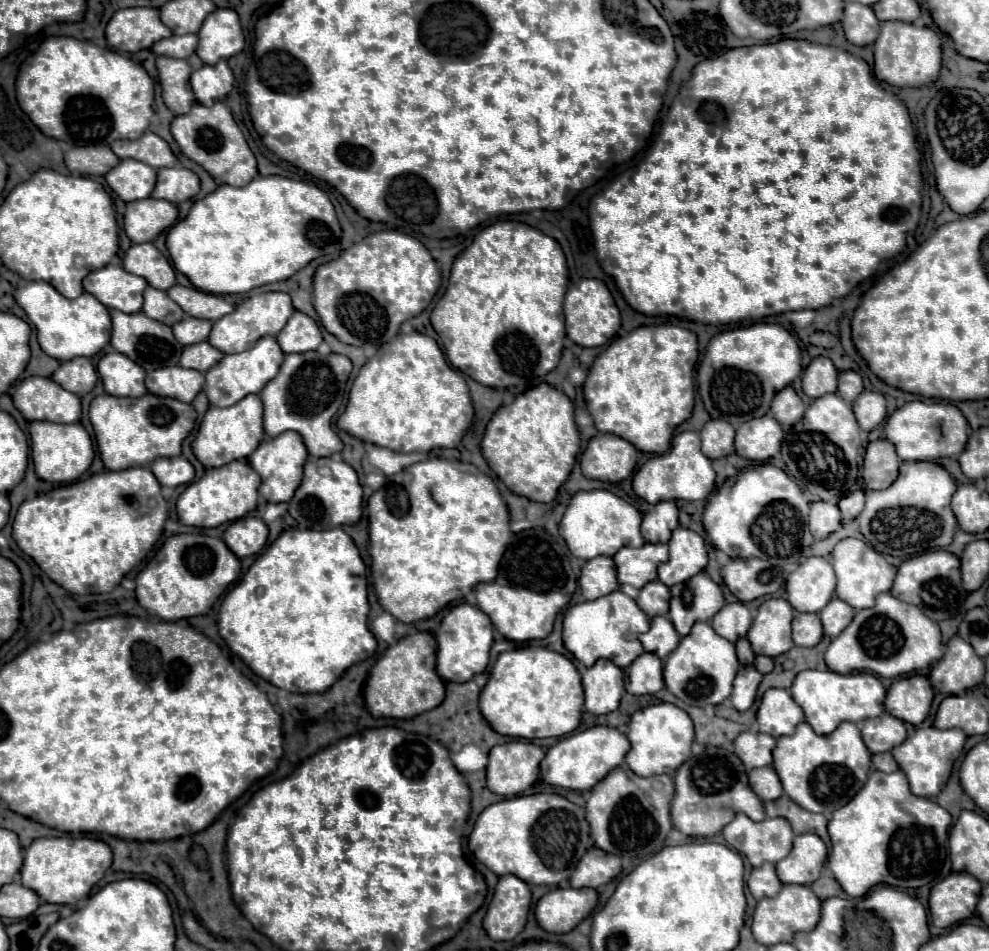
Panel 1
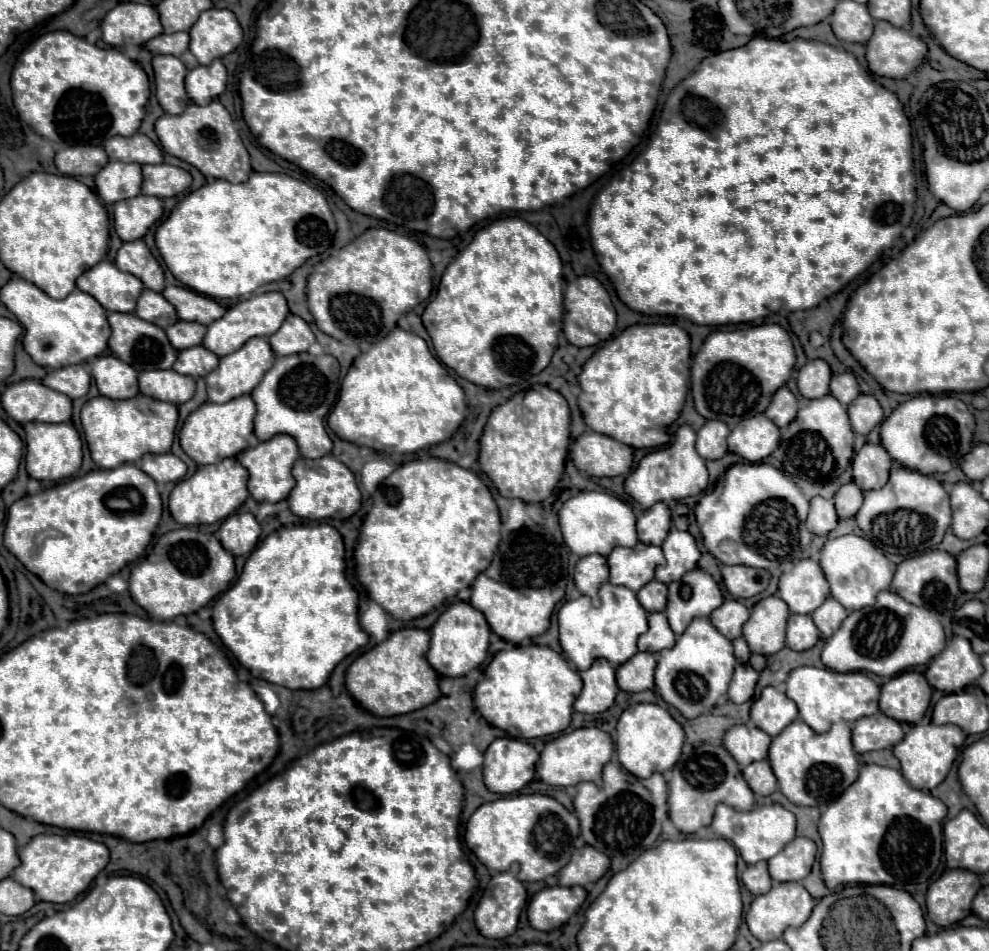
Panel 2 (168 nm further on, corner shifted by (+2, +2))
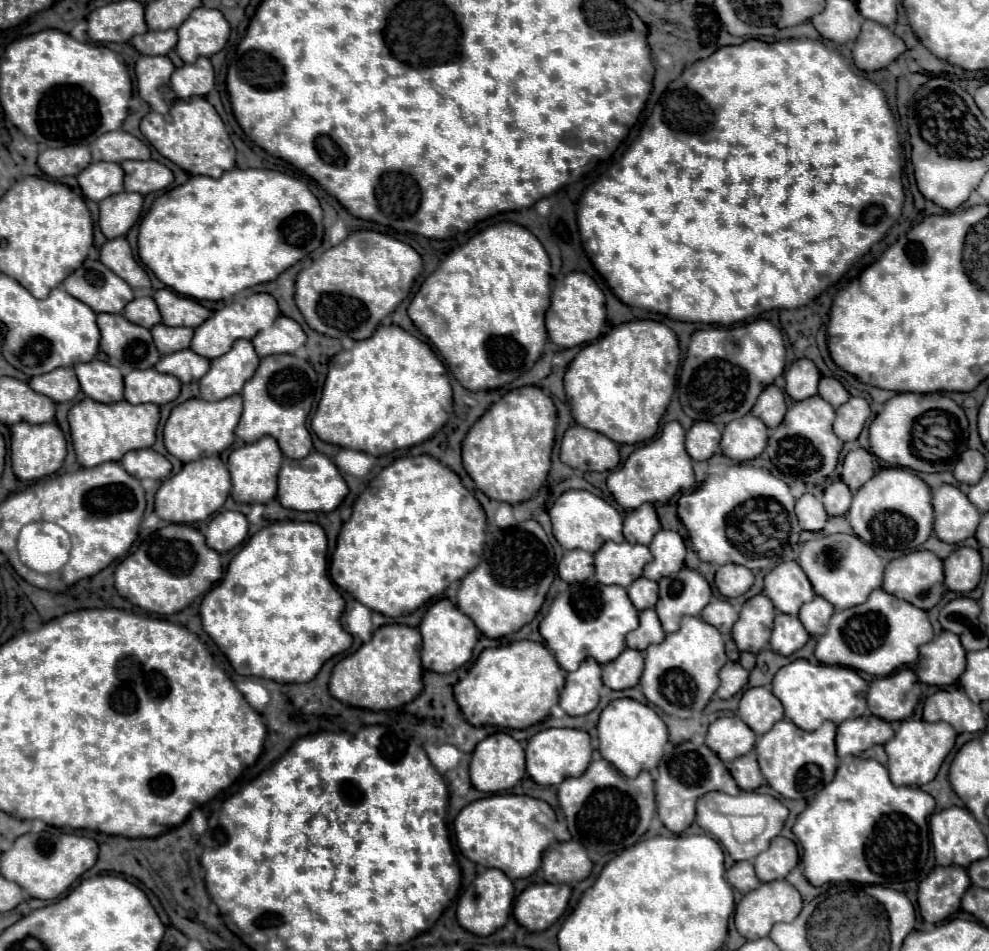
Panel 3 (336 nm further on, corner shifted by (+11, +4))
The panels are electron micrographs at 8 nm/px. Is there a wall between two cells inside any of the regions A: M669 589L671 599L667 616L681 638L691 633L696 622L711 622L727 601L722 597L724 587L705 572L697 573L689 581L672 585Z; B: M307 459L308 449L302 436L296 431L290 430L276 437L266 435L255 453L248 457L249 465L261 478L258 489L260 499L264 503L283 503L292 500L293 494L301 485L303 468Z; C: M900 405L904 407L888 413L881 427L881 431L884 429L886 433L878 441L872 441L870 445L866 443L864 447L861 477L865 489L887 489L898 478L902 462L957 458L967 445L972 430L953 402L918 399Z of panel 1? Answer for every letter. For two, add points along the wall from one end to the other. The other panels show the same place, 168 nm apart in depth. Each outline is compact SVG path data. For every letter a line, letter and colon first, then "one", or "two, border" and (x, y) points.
A: one
B: one
C: two, border (883, 435), (894, 448), (903, 461)

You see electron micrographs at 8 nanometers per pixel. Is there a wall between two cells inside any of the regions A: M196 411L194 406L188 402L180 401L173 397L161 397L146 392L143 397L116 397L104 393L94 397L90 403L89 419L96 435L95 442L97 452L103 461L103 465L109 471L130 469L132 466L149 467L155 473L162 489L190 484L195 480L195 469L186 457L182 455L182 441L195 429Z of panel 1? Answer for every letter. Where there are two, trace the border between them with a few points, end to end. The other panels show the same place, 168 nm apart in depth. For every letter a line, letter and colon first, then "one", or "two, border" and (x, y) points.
A: two, border (181, 454), (159, 457), (148, 466)

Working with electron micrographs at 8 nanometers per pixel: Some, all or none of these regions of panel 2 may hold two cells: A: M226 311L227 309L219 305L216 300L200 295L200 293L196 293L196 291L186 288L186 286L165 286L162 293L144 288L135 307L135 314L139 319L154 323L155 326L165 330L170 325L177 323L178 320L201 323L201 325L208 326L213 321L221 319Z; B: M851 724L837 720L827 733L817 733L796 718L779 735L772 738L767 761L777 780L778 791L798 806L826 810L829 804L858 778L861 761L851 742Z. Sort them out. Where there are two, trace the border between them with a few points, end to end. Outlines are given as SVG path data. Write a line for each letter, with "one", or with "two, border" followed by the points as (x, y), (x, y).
A: two, border (161, 293), (175, 309), (179, 319)
B: one

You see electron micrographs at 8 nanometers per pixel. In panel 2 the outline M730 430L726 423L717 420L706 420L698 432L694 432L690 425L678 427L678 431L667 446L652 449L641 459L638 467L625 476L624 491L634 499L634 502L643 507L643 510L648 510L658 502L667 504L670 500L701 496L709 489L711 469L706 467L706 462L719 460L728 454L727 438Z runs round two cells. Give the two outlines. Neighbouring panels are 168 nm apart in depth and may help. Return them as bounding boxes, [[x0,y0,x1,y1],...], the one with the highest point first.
[[695,420,731,460],[624,425,711,510]]

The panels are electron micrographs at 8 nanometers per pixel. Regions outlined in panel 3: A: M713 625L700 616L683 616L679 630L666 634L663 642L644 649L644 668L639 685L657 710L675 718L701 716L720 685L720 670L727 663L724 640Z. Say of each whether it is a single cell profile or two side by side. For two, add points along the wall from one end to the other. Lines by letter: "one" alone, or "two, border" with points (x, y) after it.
A: one

